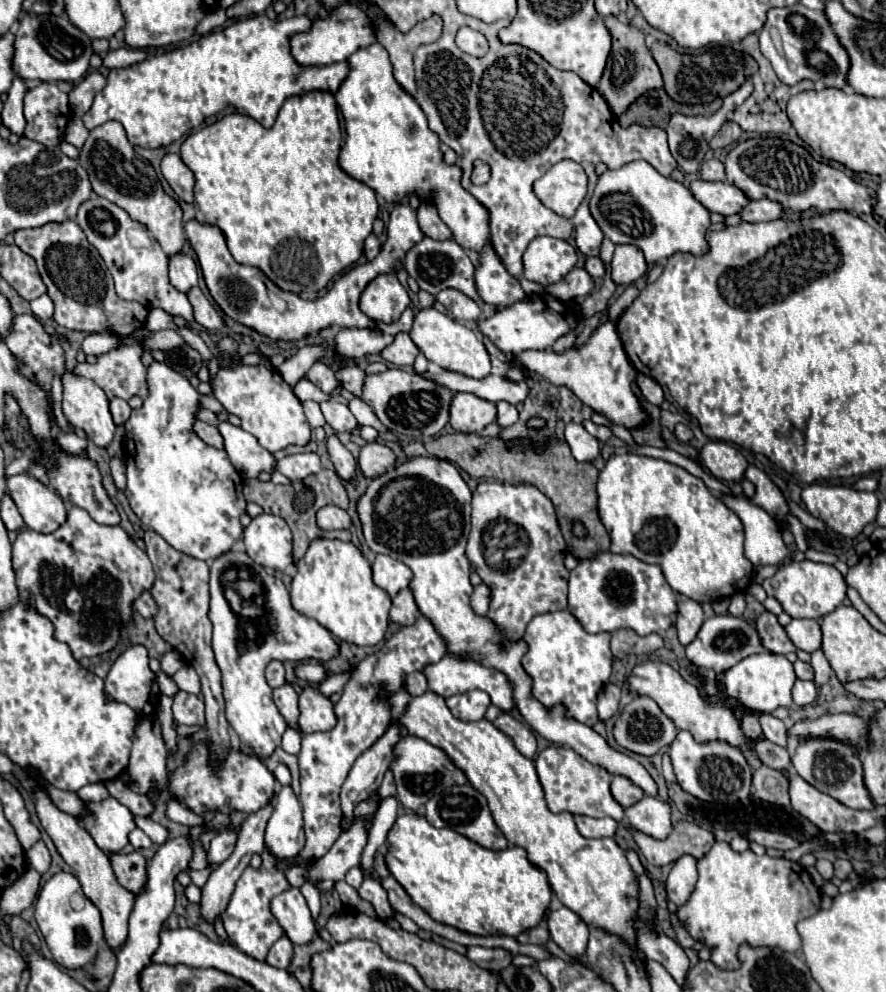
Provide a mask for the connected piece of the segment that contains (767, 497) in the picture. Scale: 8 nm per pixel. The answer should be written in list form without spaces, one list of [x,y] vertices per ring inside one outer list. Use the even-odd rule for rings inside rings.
[[[750,464],[748,466],[745,471],[745,478],[751,480],[757,488],[751,502],[761,506],[763,510],[767,510],[775,520],[783,520],[787,516],[789,508],[787,508],[787,502],[785,502],[781,490],[755,465]]]

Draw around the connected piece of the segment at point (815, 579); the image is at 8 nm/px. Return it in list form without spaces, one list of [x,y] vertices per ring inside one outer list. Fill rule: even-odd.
[[[811,560],[803,562],[791,562],[779,568],[779,572],[769,580],[763,580],[761,584],[767,592],[767,596],[773,596],[781,602],[783,610],[793,618],[823,618],[827,612],[833,612],[837,606],[845,600],[845,580],[839,574],[839,570],[831,564],[819,564]],[[801,598],[801,602],[799,602]]]

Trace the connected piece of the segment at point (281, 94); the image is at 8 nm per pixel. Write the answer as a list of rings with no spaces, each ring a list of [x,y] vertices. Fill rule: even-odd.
[[[259,14],[201,36],[183,48],[151,56],[129,68],[111,70],[107,86],[95,96],[91,110],[83,116],[83,124],[93,130],[107,120],[117,120],[123,124],[129,142],[141,148],[167,146],[227,106],[235,106],[239,114],[249,114],[263,128],[271,128],[285,98],[313,90],[335,94],[347,78],[347,62],[301,66],[291,56],[289,38],[309,28],[311,20],[307,16],[273,22]]]

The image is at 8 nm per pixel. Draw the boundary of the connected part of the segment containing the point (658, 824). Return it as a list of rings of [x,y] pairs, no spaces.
[[[645,796],[637,804],[629,806],[625,816],[633,828],[653,838],[665,838],[671,832],[671,806],[657,796]]]

